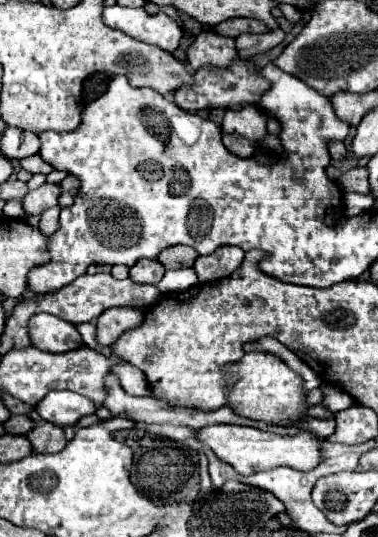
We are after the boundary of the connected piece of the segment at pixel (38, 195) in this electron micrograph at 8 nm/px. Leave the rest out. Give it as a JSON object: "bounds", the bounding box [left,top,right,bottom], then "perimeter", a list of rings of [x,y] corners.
{"bounds":[22,184,60,216],"perimeter":[[[42,184],[40,188],[28,192],[28,194],[22,198],[22,208],[24,208],[26,216],[42,214],[42,212],[48,210],[50,206],[56,206],[56,204],[58,204],[58,196],[60,196],[58,184]]]}

